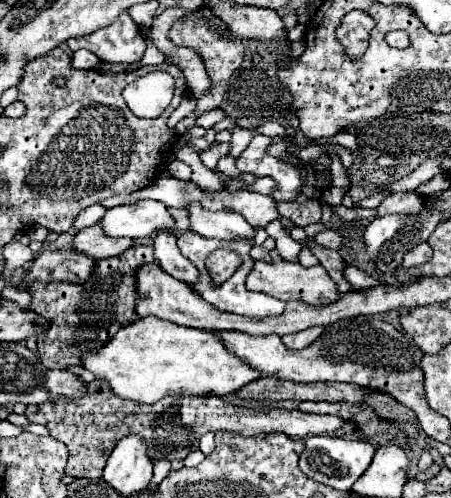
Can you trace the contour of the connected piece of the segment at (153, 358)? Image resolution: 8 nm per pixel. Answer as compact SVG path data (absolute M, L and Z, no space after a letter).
M155 316L135 320L127 328L121 328L101 350L83 354L83 368L91 370L99 380L107 380L119 398L145 404L173 394L225 396L261 378L261 372L231 354L219 336Z

